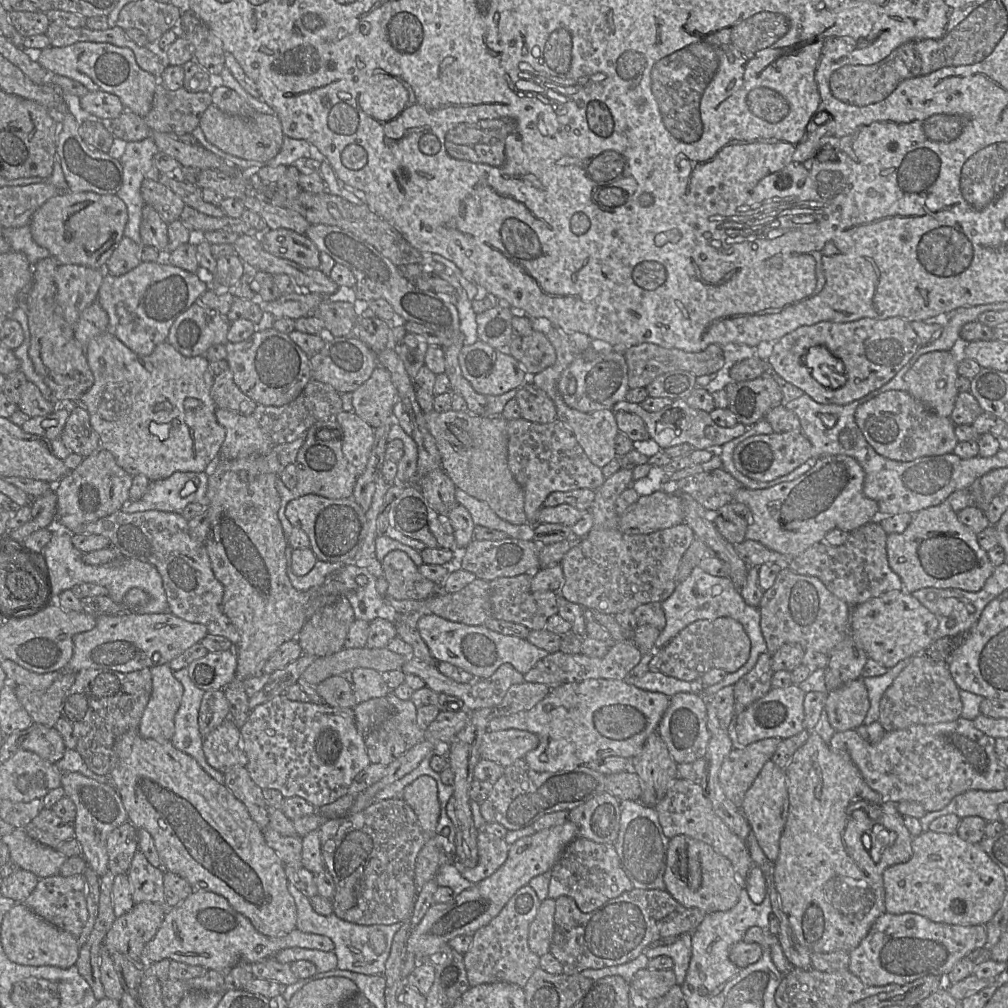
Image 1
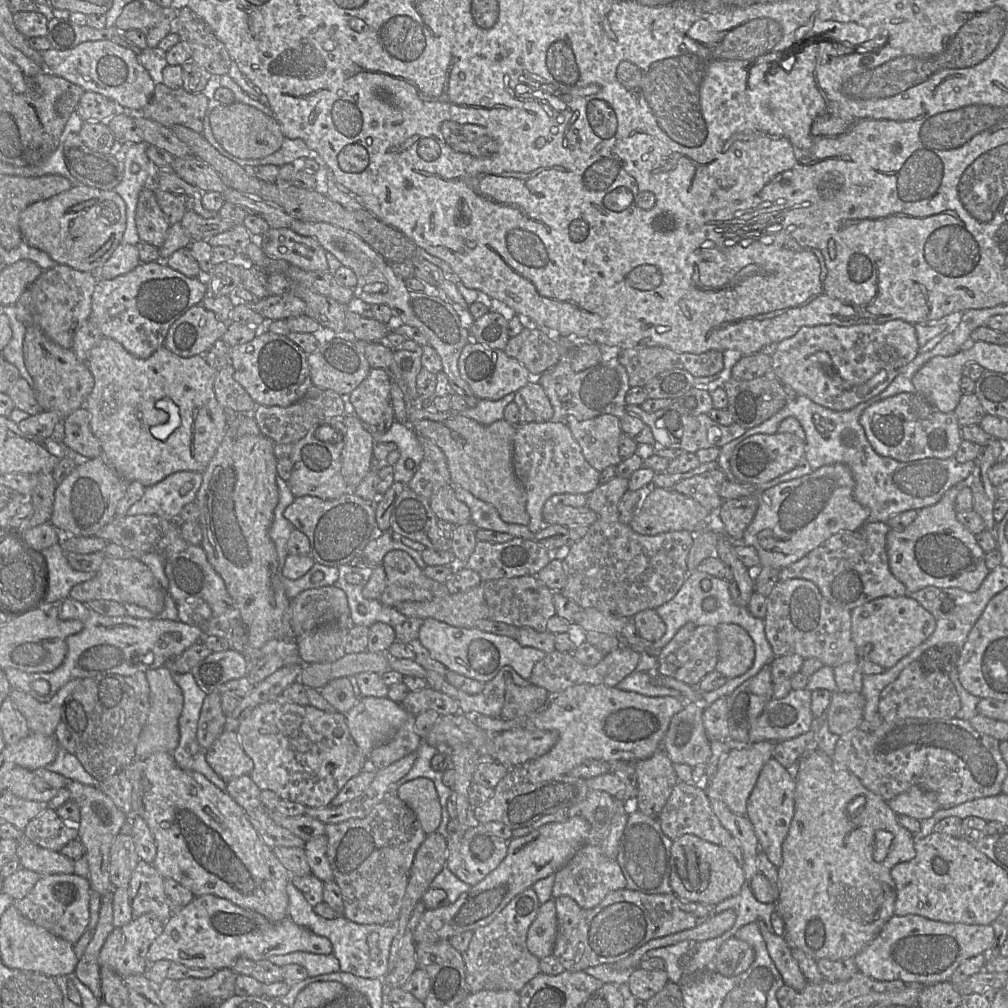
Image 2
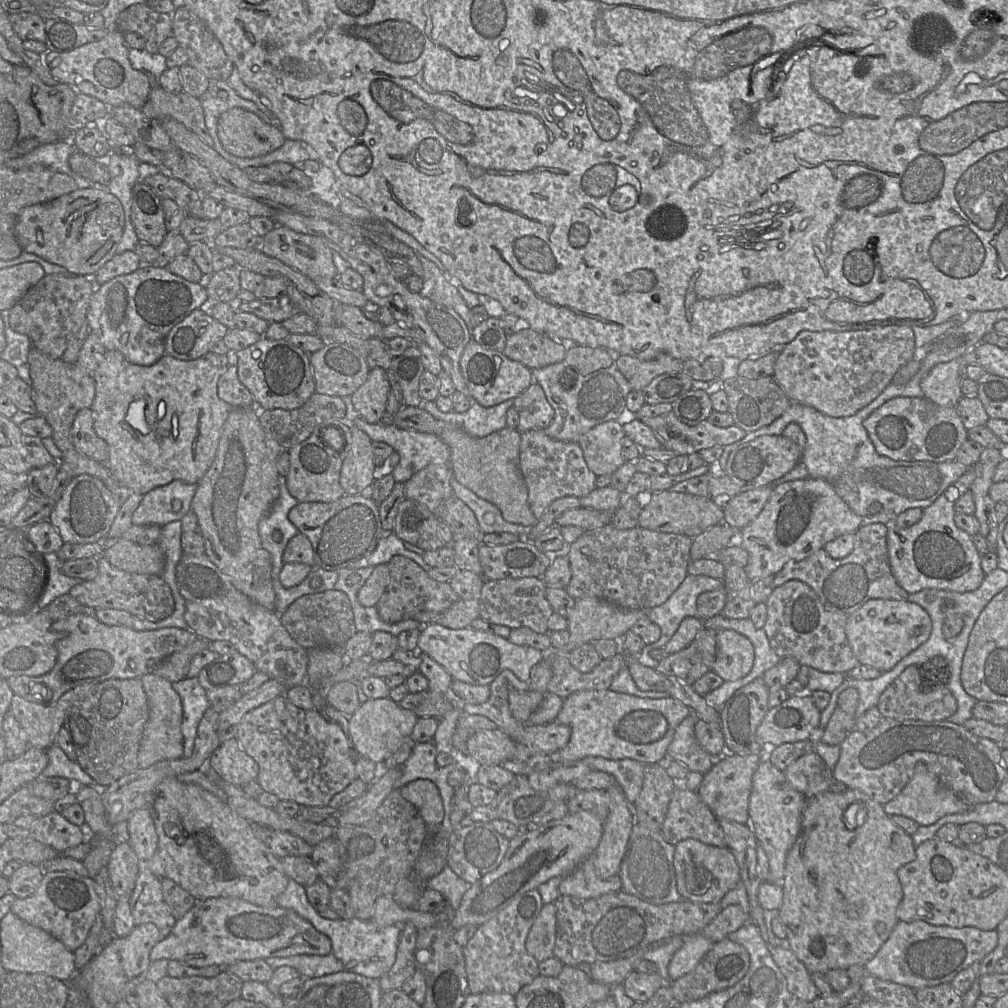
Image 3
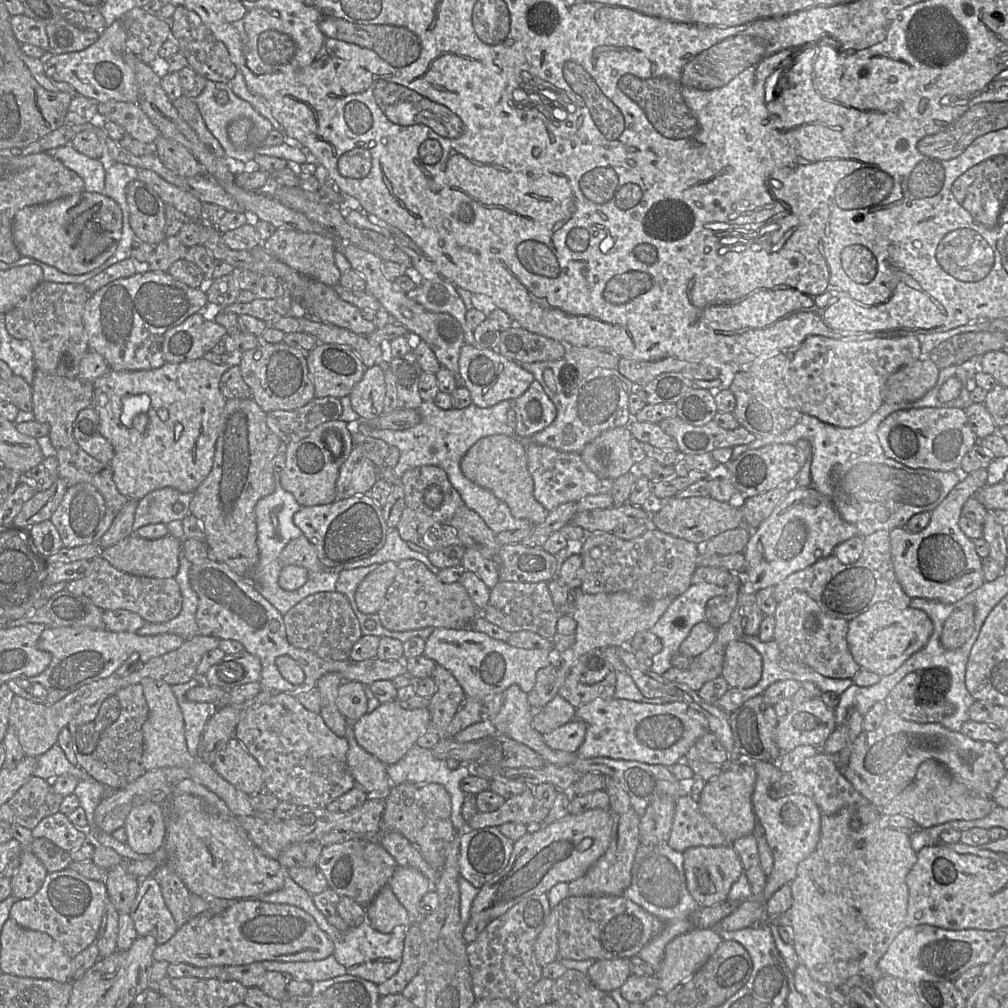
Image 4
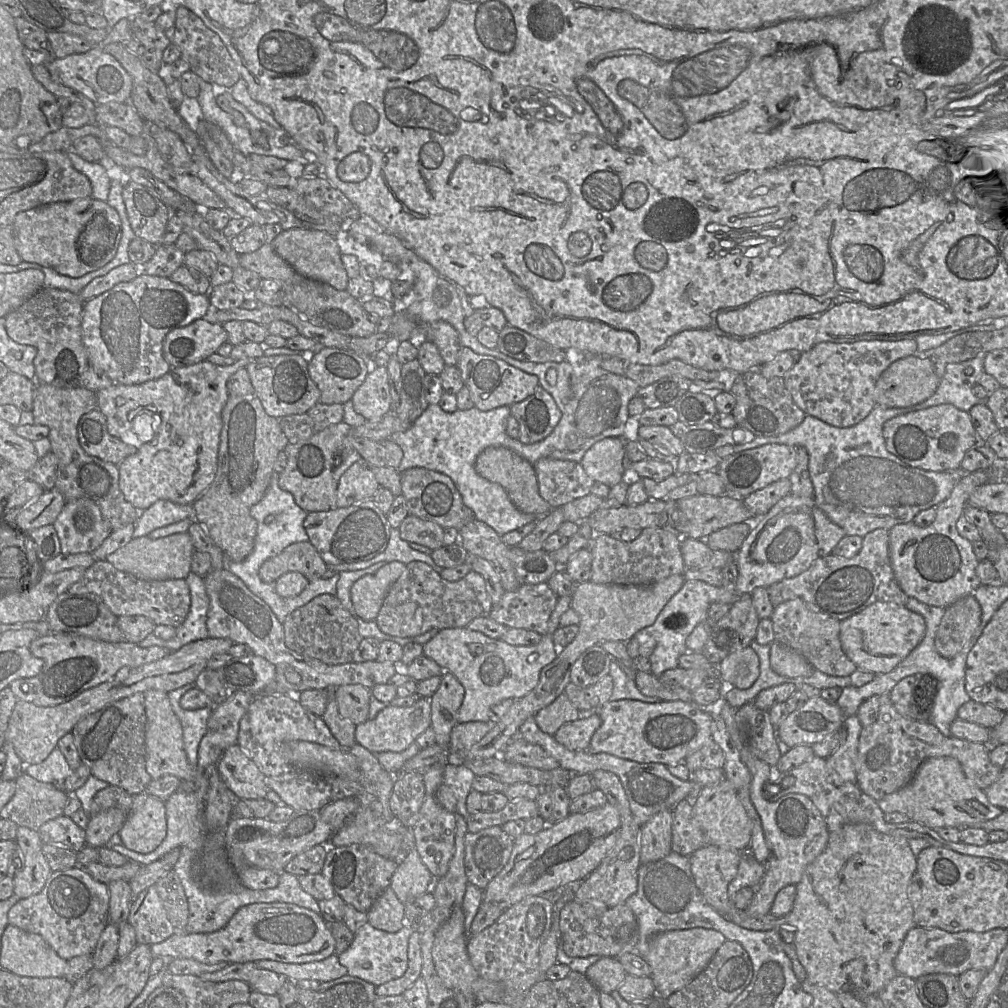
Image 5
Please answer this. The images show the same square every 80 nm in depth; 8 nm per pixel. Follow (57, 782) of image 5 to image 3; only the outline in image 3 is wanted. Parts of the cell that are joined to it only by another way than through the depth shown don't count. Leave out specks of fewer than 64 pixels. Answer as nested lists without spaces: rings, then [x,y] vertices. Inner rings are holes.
[[[55,742],[46,750],[48,765],[42,776],[58,776],[69,779],[74,785],[89,785],[103,791],[107,786],[97,783],[87,774],[77,761],[71,760],[63,749]]]

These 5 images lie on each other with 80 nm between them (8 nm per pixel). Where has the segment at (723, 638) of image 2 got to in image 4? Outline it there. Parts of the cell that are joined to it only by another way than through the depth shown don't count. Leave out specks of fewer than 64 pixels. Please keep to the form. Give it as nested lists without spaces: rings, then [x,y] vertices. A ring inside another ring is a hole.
[[[734,639],[725,645],[720,676],[729,687],[750,688],[759,681],[761,671],[761,656],[743,639]]]

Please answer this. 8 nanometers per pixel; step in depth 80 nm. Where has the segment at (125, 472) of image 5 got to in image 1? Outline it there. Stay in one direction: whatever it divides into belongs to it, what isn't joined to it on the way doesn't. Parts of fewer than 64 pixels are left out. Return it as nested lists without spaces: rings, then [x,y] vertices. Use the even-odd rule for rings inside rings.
[[[108,331],[94,337],[84,354],[94,383],[80,404],[88,411],[100,447],[112,453],[117,464],[131,476],[143,474],[156,481],[176,471],[202,472],[219,456],[226,430],[215,416],[217,405],[211,395],[215,375],[206,355],[185,356],[167,341],[150,354],[140,355]],[[166,401],[171,403],[171,411],[165,410]],[[152,421],[171,423],[165,440],[150,432]]]

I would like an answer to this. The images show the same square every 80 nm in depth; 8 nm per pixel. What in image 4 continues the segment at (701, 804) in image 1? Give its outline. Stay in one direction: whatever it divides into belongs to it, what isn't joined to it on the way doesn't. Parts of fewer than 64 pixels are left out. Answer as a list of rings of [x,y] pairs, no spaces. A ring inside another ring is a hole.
[[[683,793],[675,799],[675,810],[667,844],[678,852],[696,846],[720,846],[725,843],[723,835],[700,811],[697,798]]]

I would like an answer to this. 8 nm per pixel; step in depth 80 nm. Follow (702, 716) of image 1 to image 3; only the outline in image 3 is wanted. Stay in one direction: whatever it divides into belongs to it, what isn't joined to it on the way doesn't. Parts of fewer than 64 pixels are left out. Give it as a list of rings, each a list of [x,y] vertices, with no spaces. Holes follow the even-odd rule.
[[[691,713],[676,728],[667,748],[667,759],[683,764],[691,772],[706,774],[712,768],[715,758],[698,744],[694,727],[697,718]]]

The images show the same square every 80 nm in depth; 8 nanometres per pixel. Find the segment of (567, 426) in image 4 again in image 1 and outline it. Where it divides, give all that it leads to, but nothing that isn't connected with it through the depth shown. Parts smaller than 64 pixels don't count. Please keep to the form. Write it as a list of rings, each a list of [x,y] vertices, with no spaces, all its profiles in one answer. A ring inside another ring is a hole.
[[[591,347],[577,357],[562,373],[558,381],[558,391],[564,402],[571,408],[583,413],[597,410],[612,410],[613,406],[625,399],[628,386],[628,366],[621,350],[595,351]]]

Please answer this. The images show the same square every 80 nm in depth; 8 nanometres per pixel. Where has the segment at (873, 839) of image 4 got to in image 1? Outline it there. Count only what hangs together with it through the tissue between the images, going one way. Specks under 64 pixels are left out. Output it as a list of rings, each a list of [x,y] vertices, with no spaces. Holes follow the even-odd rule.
[[[811,732],[808,740],[794,752],[789,763],[784,769],[784,772],[786,775],[789,800],[788,815],[779,841],[779,854],[777,859],[772,863],[772,879],[775,889],[779,894],[780,906],[789,920],[796,939],[807,950],[810,952],[832,952],[836,950],[843,950],[849,953],[851,950],[856,948],[862,939],[867,935],[875,920],[881,914],[886,912],[884,904],[883,872],[892,865],[905,863],[911,859],[913,855],[913,837],[903,822],[903,816],[897,810],[897,803],[893,803],[892,807],[894,809],[891,817],[881,818],[881,815],[884,814],[882,805],[888,805],[888,802],[890,801],[884,800],[878,792],[874,791],[867,785],[859,769],[852,762],[850,756],[846,752],[832,750],[818,734]],[[858,803],[864,807],[859,807],[857,810],[851,810],[852,806]],[[876,824],[884,827],[885,829],[883,830],[896,833],[896,840],[883,851],[882,857],[878,862],[872,860],[869,852],[862,843],[863,835],[865,833],[871,835],[871,830]]]

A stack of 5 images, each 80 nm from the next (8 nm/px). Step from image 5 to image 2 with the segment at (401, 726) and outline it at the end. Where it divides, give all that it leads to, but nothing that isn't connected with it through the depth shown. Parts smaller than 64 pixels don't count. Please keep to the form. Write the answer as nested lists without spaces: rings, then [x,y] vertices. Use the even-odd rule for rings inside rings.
[[[362,697],[346,713],[346,722],[357,746],[367,756],[373,748],[389,741],[409,713],[386,697]]]

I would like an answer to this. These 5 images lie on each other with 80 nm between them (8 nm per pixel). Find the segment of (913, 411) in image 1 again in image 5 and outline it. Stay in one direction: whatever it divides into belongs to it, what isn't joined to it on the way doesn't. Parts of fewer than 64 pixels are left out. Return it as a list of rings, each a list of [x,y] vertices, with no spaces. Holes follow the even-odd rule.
[[[941,404],[899,415],[883,425],[887,450],[910,467],[932,472],[954,472],[968,450],[979,443],[968,412]]]

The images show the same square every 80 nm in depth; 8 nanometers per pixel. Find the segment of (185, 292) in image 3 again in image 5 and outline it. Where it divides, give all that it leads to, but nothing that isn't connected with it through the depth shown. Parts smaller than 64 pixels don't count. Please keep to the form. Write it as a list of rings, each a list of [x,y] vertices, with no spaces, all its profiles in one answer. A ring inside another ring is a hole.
[[[141,274],[129,282],[121,282],[84,303],[82,341],[89,365],[103,371],[116,384],[137,385],[158,379],[172,368],[163,356],[163,342],[167,333],[204,318],[209,307],[207,294],[192,293],[168,277]]]

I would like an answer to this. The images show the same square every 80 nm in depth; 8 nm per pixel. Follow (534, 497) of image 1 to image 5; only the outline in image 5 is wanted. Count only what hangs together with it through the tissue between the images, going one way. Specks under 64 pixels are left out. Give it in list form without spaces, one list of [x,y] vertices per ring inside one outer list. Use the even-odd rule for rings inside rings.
[[[542,458],[533,468],[539,493],[553,509],[590,494],[595,483],[581,463],[575,461]]]

